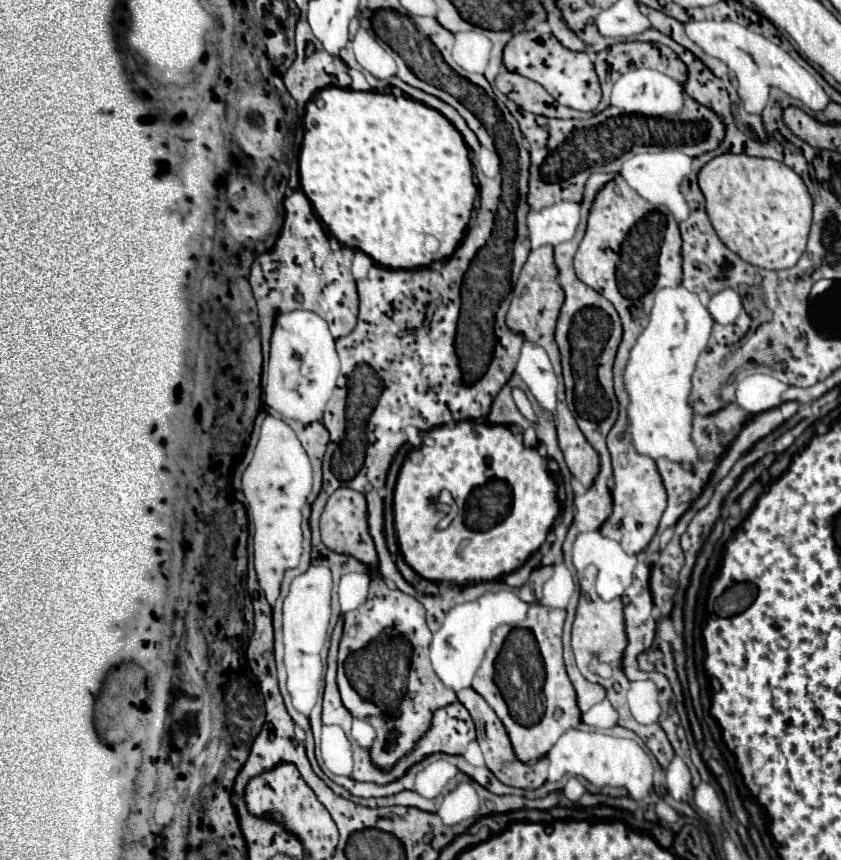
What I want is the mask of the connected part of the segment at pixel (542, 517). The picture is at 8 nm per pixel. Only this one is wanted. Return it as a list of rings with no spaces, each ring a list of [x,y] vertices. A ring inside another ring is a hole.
[[[461,421],[457,423],[455,427],[449,427],[449,425],[441,425],[441,427],[433,427],[425,433],[421,433],[423,437],[423,443],[419,447],[419,453],[421,453],[421,461],[411,461],[407,459],[399,471],[399,477],[397,477],[397,485],[395,485],[395,499],[393,499],[393,509],[395,509],[395,529],[397,529],[397,539],[399,539],[399,547],[401,547],[401,553],[405,557],[405,561],[425,579],[429,581],[437,581],[437,583],[443,583],[443,581],[453,581],[457,585],[465,585],[469,581],[493,581],[497,577],[503,577],[511,571],[515,571],[517,567],[521,567],[527,557],[531,557],[543,543],[545,543],[545,537],[547,533],[551,531],[551,525],[559,513],[559,501],[557,501],[557,483],[555,479],[551,479],[551,473],[549,473],[549,467],[547,467],[547,457],[541,457],[539,451],[535,447],[527,447],[523,443],[523,435],[521,433],[513,433],[509,427],[505,425],[487,425],[487,423],[477,423],[477,421]],[[447,489],[451,491],[455,503],[459,505],[461,509],[461,523],[453,523],[451,527],[447,529],[437,529],[437,523],[447,515],[449,507],[435,501],[435,497],[439,497],[439,493]]]

